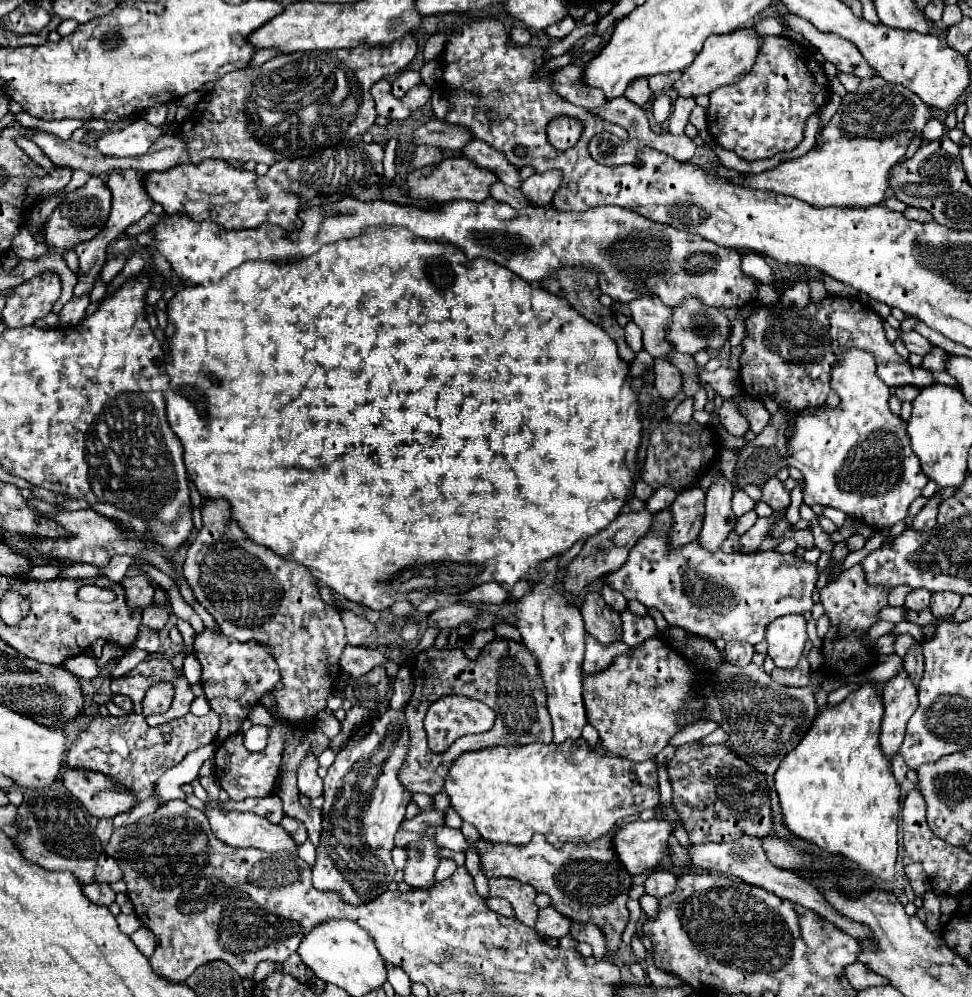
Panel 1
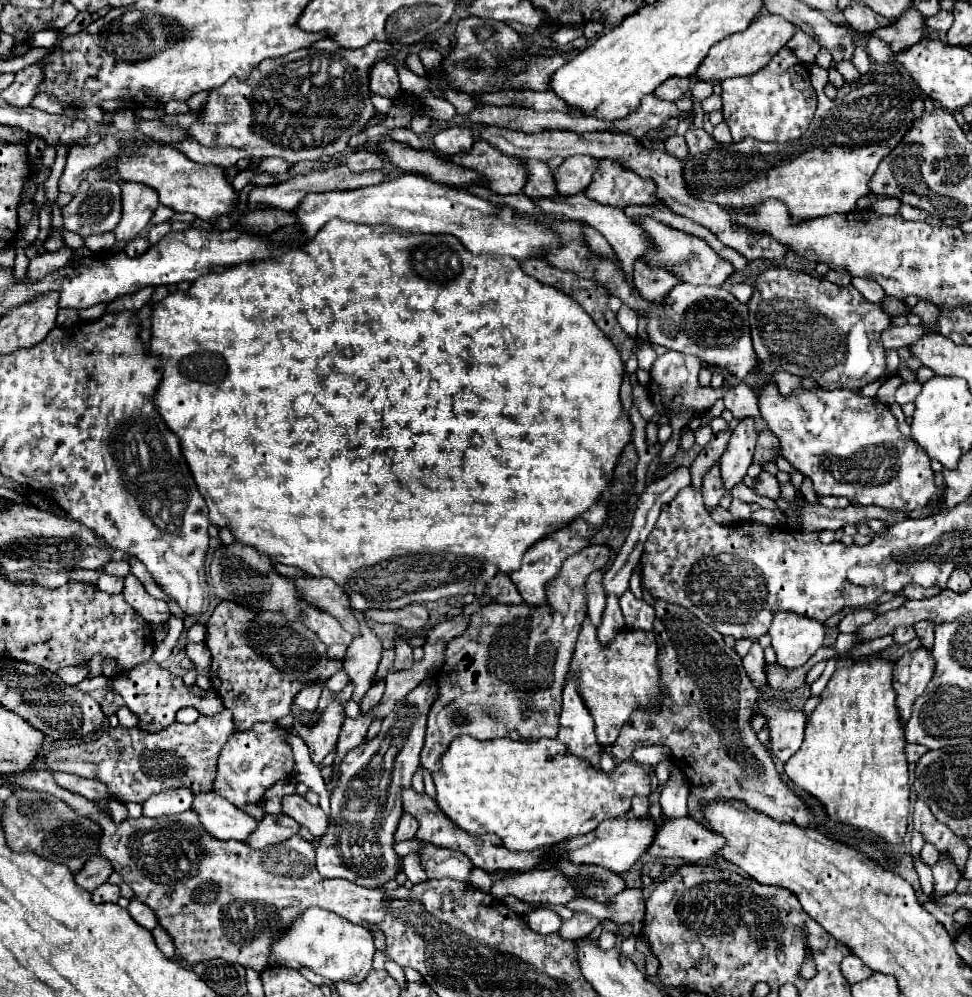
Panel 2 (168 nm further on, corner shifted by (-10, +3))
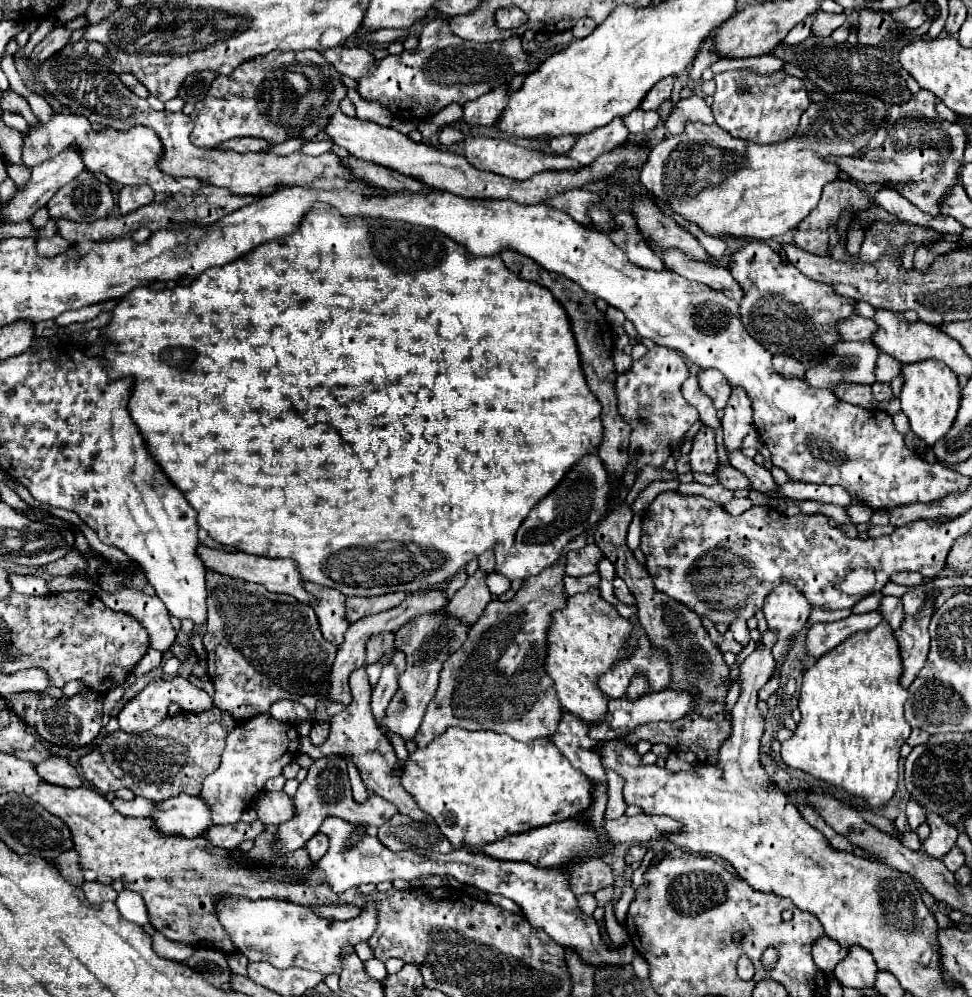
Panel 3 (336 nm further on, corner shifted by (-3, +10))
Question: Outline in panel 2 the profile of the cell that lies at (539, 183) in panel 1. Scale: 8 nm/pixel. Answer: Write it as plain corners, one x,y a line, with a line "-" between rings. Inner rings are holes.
590,155
568,157
558,169
554,169
556,187
560,195
574,195
586,189
596,169
598,169
598,159

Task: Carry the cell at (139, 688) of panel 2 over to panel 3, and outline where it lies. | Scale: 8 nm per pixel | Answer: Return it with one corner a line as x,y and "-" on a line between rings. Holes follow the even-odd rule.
171,676
171,678
163,678
163,680
153,680
149,682
133,700
129,700
121,712
117,714
117,720
119,720
119,728
129,732
129,734
141,734
153,726
157,726
161,720
165,720
169,716
169,704
179,704
179,708
183,712
191,712
191,714
199,714
199,712
205,712
213,706
213,700
211,696
193,686
189,680
181,678
181,676

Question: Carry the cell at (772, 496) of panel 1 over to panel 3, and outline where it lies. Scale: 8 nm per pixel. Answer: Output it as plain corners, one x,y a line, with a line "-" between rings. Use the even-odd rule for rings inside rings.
719,466
715,474
719,476
719,482
729,490
741,490
741,488
749,490
751,486
751,480
743,472
735,470
733,466

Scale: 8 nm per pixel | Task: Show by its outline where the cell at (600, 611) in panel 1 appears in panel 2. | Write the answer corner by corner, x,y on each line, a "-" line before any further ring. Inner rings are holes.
604,569
594,571
592,575
588,575
586,579
586,595
588,595
588,617
594,625
600,625
602,621
602,611
606,605
606,593
602,587
602,575

